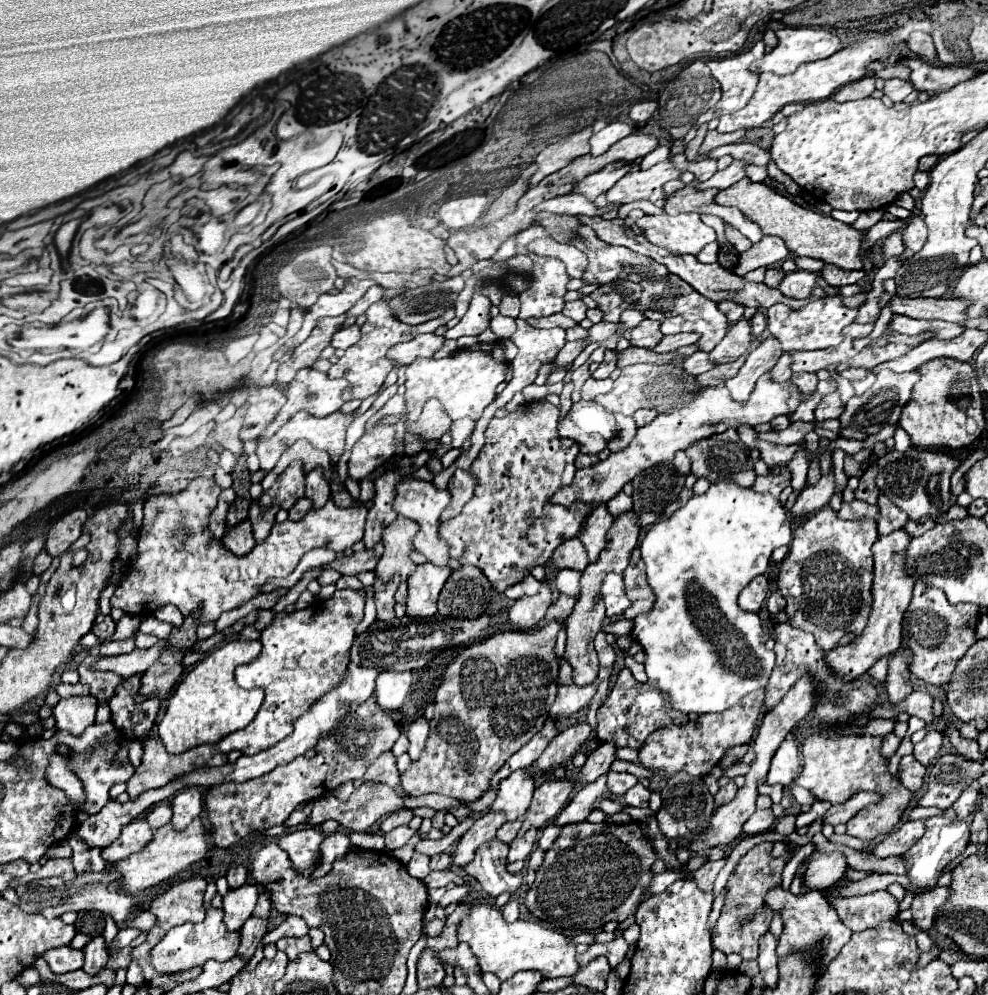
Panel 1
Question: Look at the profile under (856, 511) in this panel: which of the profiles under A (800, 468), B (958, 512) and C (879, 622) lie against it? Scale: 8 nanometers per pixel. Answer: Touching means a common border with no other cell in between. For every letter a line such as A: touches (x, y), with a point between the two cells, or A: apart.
A: apart
B: apart
C: apart

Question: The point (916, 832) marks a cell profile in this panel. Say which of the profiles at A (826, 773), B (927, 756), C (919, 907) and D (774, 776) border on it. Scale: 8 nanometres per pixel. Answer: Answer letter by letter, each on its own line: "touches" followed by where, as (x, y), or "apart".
A: touches (885, 834)
B: apart
C: apart
D: apart

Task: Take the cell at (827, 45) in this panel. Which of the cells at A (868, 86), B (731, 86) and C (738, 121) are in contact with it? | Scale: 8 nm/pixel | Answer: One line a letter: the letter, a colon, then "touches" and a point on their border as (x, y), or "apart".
A: apart
B: touches (752, 62)
C: touches (801, 65)

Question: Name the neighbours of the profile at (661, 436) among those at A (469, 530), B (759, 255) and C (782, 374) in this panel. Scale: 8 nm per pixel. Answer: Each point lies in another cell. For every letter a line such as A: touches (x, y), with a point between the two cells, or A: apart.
A: touches (573, 503)
B: apart
C: touches (773, 379)

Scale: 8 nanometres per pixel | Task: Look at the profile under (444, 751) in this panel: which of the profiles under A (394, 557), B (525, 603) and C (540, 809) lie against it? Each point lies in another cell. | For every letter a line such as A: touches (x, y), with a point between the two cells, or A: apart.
A: apart
B: touches (522, 630)
C: apart

